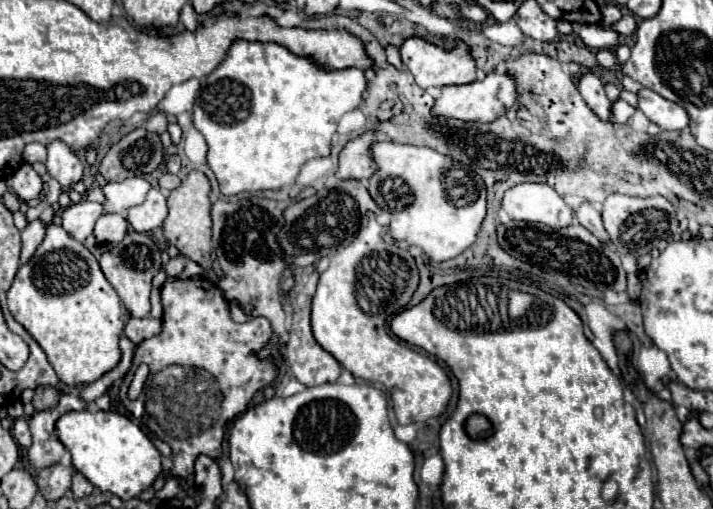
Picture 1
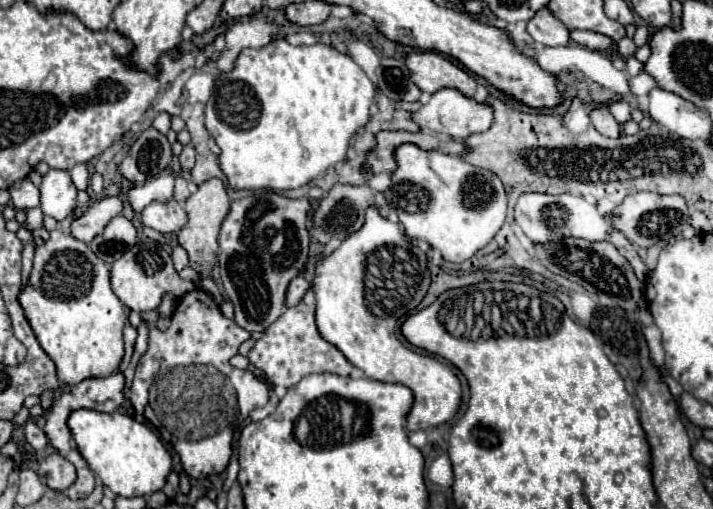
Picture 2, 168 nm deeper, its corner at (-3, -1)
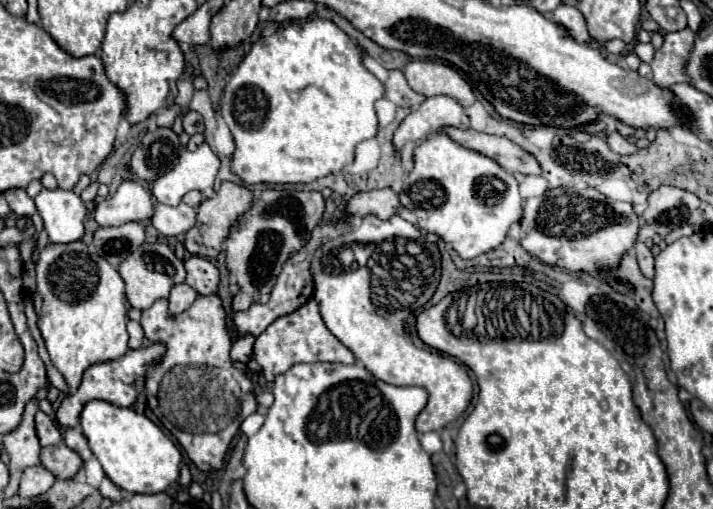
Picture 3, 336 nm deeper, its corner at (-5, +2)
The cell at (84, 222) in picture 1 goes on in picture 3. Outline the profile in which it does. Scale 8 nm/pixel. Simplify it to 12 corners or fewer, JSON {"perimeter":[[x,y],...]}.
{"perimeter":[[124,180],[96,206],[100,226],[150,220],[152,194]]}

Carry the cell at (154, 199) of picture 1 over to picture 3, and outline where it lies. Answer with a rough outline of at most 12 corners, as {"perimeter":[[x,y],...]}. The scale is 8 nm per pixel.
{"perimeter":[[156,204],[152,226],[178,236],[196,224],[188,204]]}

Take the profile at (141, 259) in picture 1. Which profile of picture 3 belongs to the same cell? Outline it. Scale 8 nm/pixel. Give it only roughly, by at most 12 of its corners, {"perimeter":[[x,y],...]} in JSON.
{"perimeter":[[142,244],[120,264],[126,298],[146,310],[184,282],[168,244]]}

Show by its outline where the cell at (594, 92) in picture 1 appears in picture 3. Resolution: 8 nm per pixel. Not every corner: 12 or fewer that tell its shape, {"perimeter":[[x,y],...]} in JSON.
{"perimeter":[[616,132],[606,142],[616,154],[636,154],[638,150]]}

